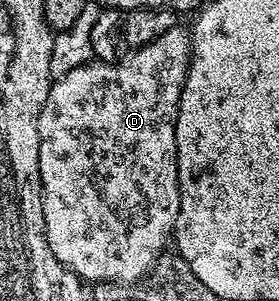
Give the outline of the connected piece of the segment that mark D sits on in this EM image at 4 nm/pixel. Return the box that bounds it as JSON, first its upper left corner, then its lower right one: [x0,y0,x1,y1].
[39,24,193,283]

